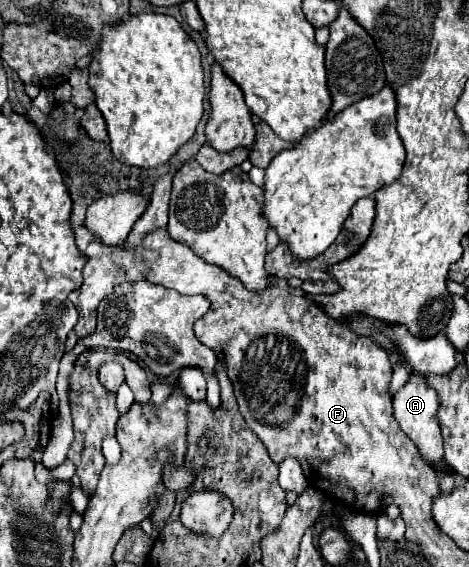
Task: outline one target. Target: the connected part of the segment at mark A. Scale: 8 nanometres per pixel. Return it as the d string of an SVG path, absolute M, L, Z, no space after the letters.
M413 375L393 397L393 415L399 423L399 427L419 447L421 457L425 457L425 461L429 461L429 463L437 463L443 459L443 439L439 433L437 409L439 409L439 397L437 397L435 389L431 389L427 385L423 375Z

